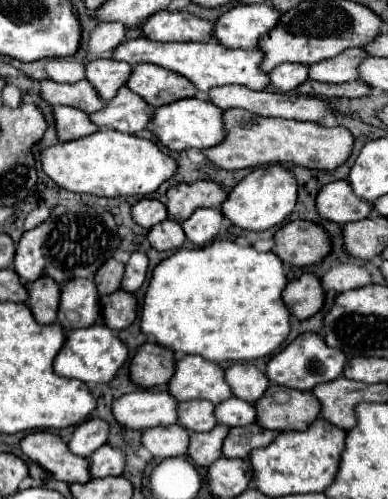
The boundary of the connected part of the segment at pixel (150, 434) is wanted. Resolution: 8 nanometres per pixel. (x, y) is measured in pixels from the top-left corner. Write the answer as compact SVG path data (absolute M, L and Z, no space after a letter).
M178 423L168 427L152 427L142 433L142 445L152 451L156 459L184 457L186 443L190 443L190 433Z

